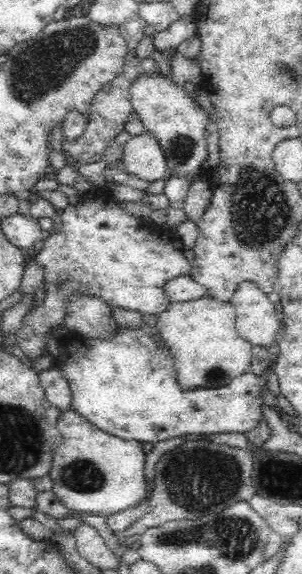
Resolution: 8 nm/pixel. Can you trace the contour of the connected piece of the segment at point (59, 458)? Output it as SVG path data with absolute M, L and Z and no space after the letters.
M73 408L61 413L56 422L56 429L62 434L62 442L52 454L52 469L48 474L52 481L52 490L65 507L71 511L100 515L105 518L117 511L133 507L145 497L146 454L140 442L101 432Z

